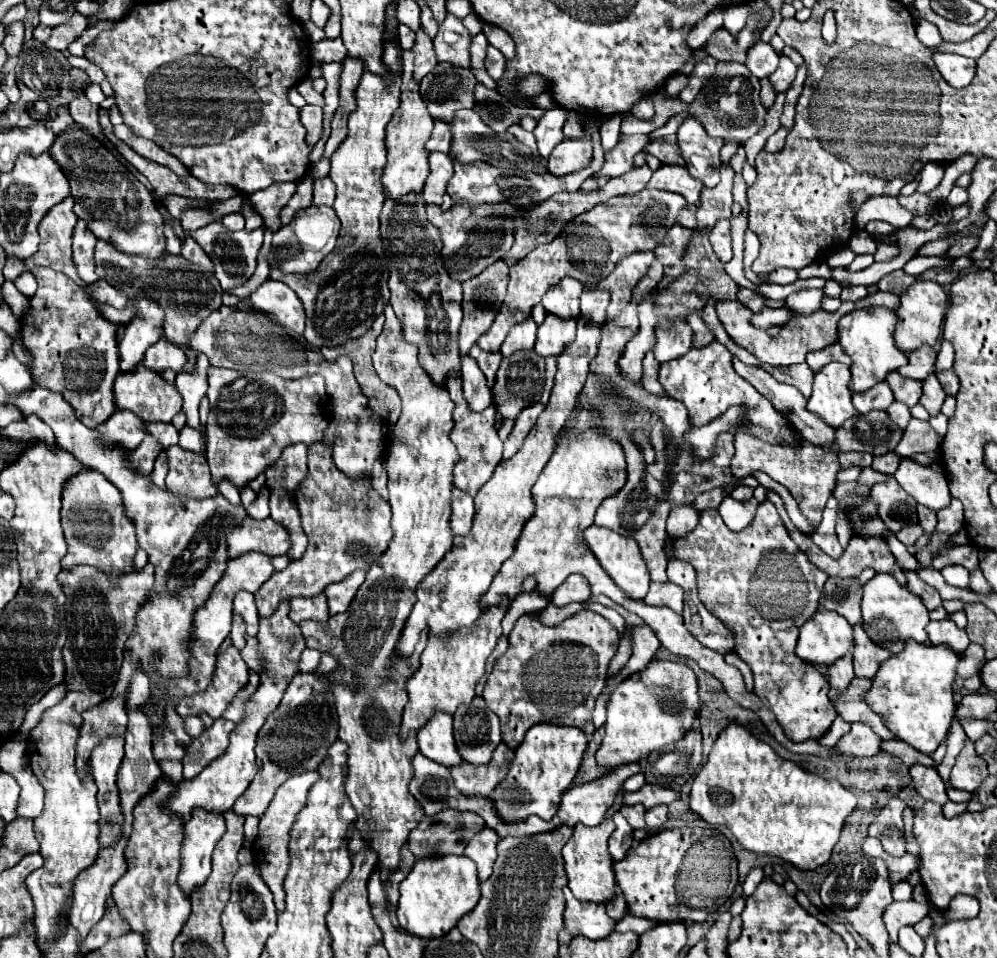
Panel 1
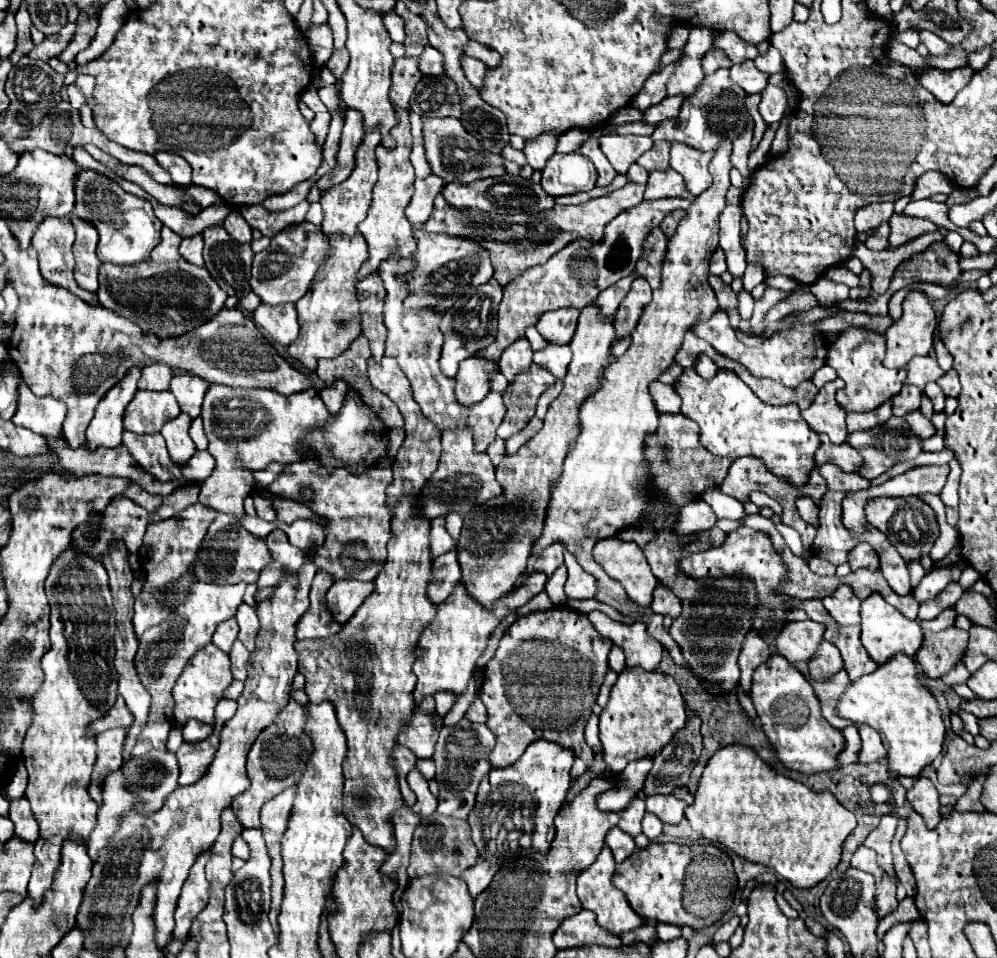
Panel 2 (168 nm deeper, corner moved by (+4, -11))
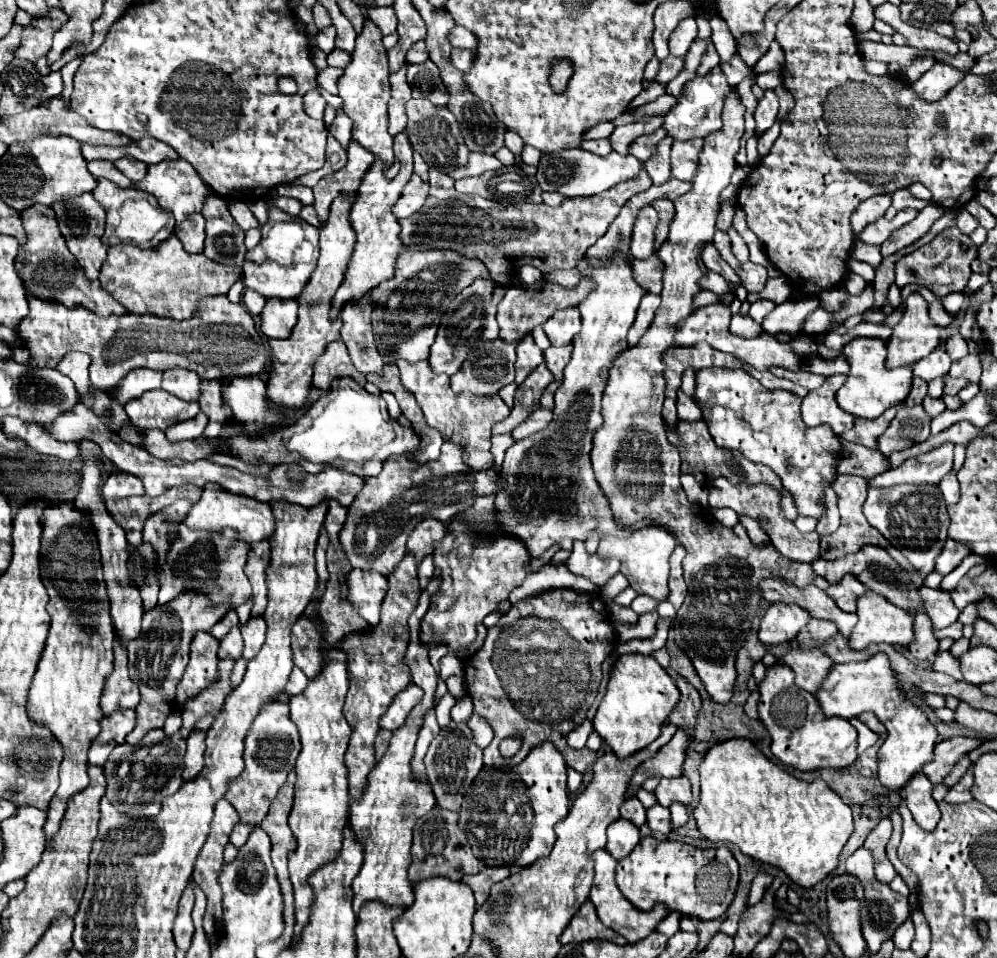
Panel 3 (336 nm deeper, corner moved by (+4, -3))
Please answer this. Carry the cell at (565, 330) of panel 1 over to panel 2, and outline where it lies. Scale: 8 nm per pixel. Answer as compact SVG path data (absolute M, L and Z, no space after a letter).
M548 344L544 350L540 350L540 352L534 354L534 362L538 366L546 368L558 380L564 378L570 360L572 360L570 346L554 346L554 344Z

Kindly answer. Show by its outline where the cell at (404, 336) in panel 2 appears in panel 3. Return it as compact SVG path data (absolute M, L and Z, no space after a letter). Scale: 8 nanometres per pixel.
M396 360L394 364L400 370L402 386L416 396L426 422L432 428L436 428L444 440L452 440L454 444L464 448L464 462L468 462L468 466L474 470L480 470L480 468L484 470L492 466L494 462L490 454L490 428L492 424L504 420L510 414L510 408L504 404L504 400L498 394L484 396L484 398L454 394L450 388L448 376L436 376L428 360L414 362L414 364L406 360Z

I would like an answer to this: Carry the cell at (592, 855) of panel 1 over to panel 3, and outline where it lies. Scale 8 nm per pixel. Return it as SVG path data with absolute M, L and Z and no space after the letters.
M604 848L596 850L596 854L594 854L594 870L596 870L596 876L594 876L594 884L592 884L592 890L590 890L590 900L596 906L598 918L600 918L600 922L604 926L608 926L610 930L622 934L628 942L644 940L648 934L652 934L656 930L656 924L668 914L668 908L666 906L654 906L654 910L650 910L650 912L642 912L636 906L632 906L620 894L620 890L618 890L618 886L614 882L614 868L616 868L616 860Z

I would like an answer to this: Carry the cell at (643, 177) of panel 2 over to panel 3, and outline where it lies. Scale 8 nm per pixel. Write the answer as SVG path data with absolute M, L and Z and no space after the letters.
M570 148L570 150L560 150L556 154L542 154L536 180L542 190L554 190L560 194L566 194L570 198L576 196L594 196L604 190L608 190L624 180L630 180L640 172L642 162L631 154L620 156L612 152L608 158L596 158L596 154L588 154L586 150L580 148Z

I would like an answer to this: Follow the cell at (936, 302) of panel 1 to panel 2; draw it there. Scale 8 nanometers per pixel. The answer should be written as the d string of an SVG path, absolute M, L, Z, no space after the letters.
M910 292L904 300L902 318L896 320L884 334L884 338L886 338L884 366L888 366L888 368L906 368L908 362L914 356L928 356L932 352L932 346L934 346L936 326L938 326L938 318L936 318L936 312L934 312L930 300L926 298L926 294Z

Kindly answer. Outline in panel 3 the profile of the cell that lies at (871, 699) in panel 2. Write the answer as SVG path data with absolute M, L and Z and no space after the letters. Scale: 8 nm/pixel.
M876 654L864 662L848 662L832 666L828 678L822 682L822 690L816 694L824 714L854 718L862 712L874 712L888 730L888 740L884 740L878 750L878 780L890 788L900 790L926 762L932 760L932 750L938 740L938 732L914 702L906 698L896 672L890 666L886 654Z

